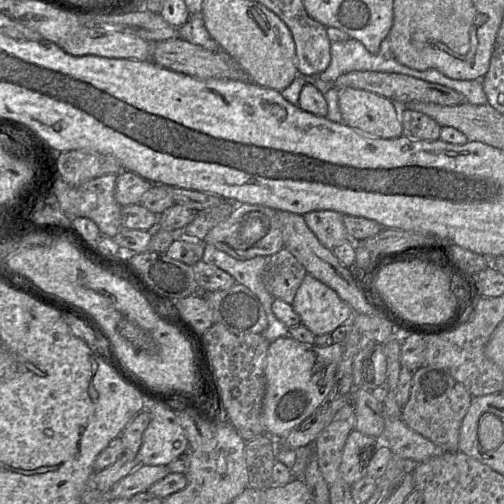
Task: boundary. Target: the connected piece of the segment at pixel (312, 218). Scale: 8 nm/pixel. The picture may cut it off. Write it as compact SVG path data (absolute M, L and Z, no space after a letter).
M316 210L303 215L310 230L328 249L351 240L344 225L343 215L332 210Z

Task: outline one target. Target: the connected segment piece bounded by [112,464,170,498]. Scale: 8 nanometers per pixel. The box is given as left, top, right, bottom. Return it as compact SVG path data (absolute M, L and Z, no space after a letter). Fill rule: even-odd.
M141 464L113 486L112 498L131 498L137 493L147 491L169 473L167 465Z

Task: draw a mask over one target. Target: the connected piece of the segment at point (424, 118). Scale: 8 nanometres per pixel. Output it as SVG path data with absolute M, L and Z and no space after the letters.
M400 107L402 135L412 140L435 141L440 137L441 126L429 116Z

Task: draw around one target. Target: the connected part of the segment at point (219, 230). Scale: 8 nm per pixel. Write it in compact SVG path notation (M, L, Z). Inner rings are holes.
M237 204L232 213L205 236L203 243L211 244L237 260L248 260L257 256L270 257L284 248L280 229L279 211L252 204Z

